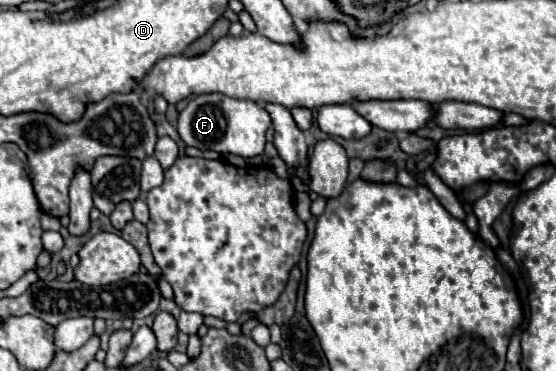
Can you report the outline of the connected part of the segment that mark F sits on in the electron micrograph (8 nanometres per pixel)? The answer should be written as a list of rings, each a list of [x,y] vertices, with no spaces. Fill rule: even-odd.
[[[201,94],[189,100],[185,110],[179,114],[177,132],[187,146],[201,152],[213,150],[219,154],[237,154],[243,158],[253,158],[263,154],[265,132],[271,126],[271,116],[267,110],[253,100],[237,100],[223,94]]]

